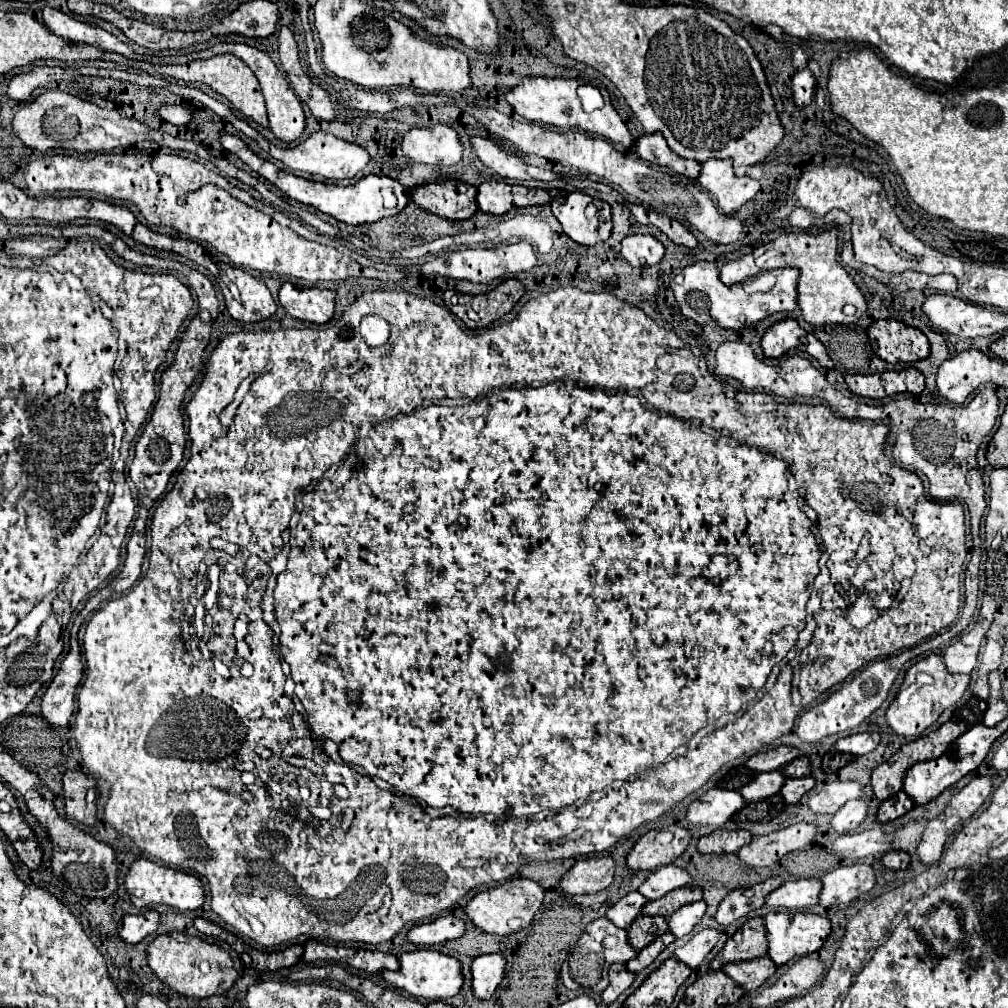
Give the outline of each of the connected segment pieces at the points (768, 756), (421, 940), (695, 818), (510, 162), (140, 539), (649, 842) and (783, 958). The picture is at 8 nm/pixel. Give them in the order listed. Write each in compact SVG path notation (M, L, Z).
M779 746L773 748L769 752L759 752L755 756L751 756L745 766L753 772L771 772L771 770L779 770L785 764L789 764L793 758L799 756L797 748L789 748L789 746Z
M449 914L449 916L443 916L443 918L435 918L431 922L415 924L407 932L407 940L415 946L433 946L433 944L441 944L441 942L447 942L447 940L455 940L463 932L465 932L463 920Z
M711 788L703 796L693 800L693 804L687 808L685 820L689 824L719 828L731 818L731 814L735 814L743 806L745 802L739 792Z
M473 136L471 138L471 148L473 152L479 156L479 160L491 168L493 172L497 172L503 178L511 178L515 180L515 176L519 176L523 172L521 164L515 160L513 154L507 154L505 150L501 150L495 142L491 142L489 138L479 138Z
M133 530L129 542L127 542L127 558L125 566L119 574L127 574L127 588L135 584L135 580L141 576L141 564L145 556L145 530Z
M673 826L671 832L673 832L673 840L665 846L655 840L657 830L651 830L645 836L641 836L625 858L627 868L631 872L637 872L637 870L653 872L657 868L671 864L677 856L681 856L689 838L691 838L691 832L681 828L681 826Z
M769 912L765 916L765 928L767 928L767 940L769 940L769 958L777 966L783 966L793 958L817 952L831 932L831 922L829 922L829 918L811 914L811 912L797 912L797 914Z

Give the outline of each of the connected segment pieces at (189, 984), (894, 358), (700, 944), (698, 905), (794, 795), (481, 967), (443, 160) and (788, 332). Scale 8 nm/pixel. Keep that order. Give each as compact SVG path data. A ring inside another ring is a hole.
M169 934L157 936L147 948L147 962L163 984L189 998L209 998L213 994L225 994L237 978L231 956L223 948L209 944L197 936L187 936L185 942L179 942ZM203 962L207 962L207 972L201 970Z
M875 320L867 328L873 352L887 362L915 362L929 356L927 336L899 320Z
M715 928L701 930L701 932L695 934L685 946L679 946L679 948L673 952L673 956L675 956L679 962L683 962L683 964L687 964L689 968L695 970L695 968L703 962L703 958L711 952L711 948L715 946L717 938L719 938L719 930L715 930Z
M699 900L699 902L693 902L693 904L687 904L687 906L681 906L675 914L669 916L669 932L675 936L675 938L683 938L687 936L695 926L697 922L701 920L701 916L705 914L705 902Z
M811 776L805 778L795 778L795 780L785 780L783 788L781 788L781 796L787 804L795 804L801 800L801 796L811 790L815 786L815 780Z
M501 954L477 956L473 960L473 966L471 966L471 974L473 974L471 990L473 990L473 996L479 998L479 1000L491 998L497 984L503 978L503 970L505 970L505 960L503 960Z
M447 124L431 128L411 128L401 140L401 150L413 162L451 166L461 160L461 142L457 132Z
M785 318L781 322L775 322L769 326L761 338L761 348L767 358L779 358L791 348L797 348L801 344L801 338L807 336L807 332L793 320Z

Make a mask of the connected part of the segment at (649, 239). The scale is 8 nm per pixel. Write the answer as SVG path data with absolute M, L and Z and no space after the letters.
M651 234L627 236L621 242L621 258L625 258L631 266L653 266L663 258L663 254L663 244Z

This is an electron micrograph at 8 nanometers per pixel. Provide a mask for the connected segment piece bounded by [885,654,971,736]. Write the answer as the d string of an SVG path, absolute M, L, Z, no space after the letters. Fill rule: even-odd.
M929 654L907 670L896 698L885 712L889 728L899 736L921 736L941 716L943 710L947 710L963 696L965 688L969 686L969 680L971 678L967 674L955 674L951 682L951 676L943 666L941 656Z

